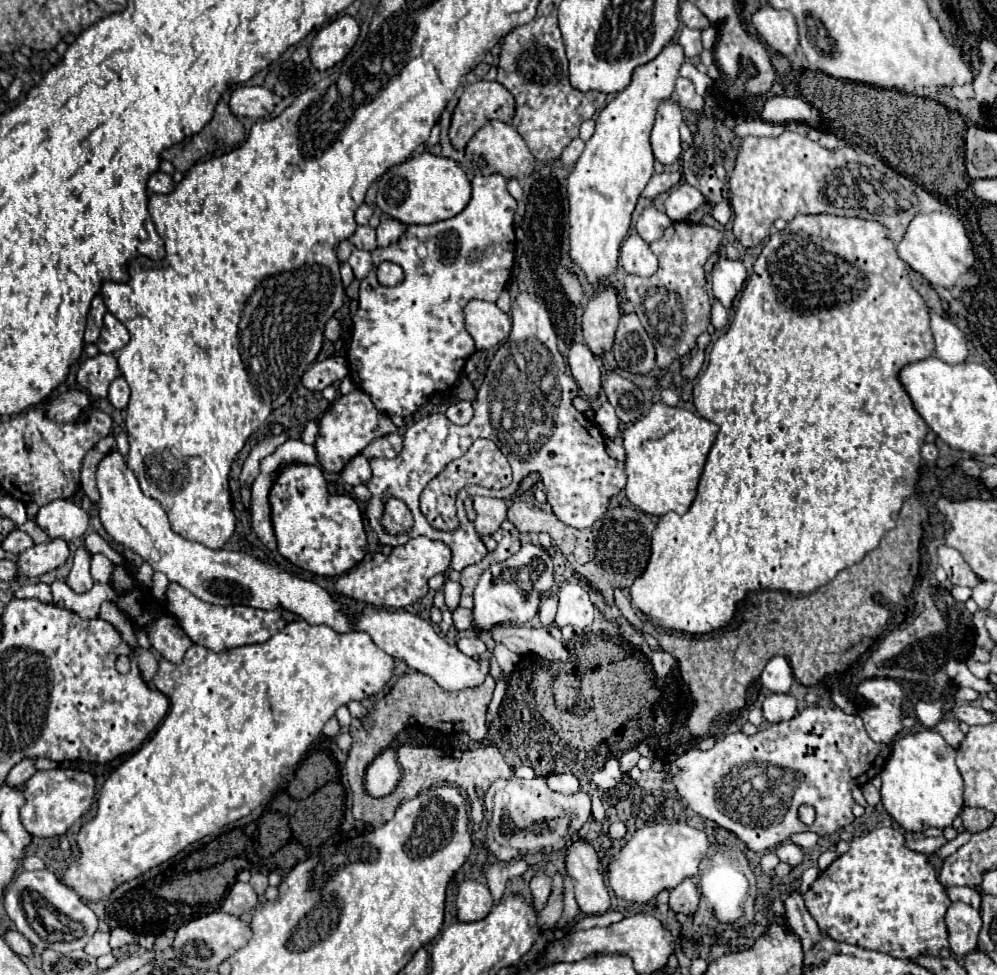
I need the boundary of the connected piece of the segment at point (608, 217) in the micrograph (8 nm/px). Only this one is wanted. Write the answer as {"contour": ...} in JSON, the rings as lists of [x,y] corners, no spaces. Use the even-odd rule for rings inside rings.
{"contour":[[[668,44],[656,60],[636,68],[626,90],[596,118],[596,132],[568,176],[568,224],[570,224],[570,260],[586,274],[590,284],[608,280],[618,268],[618,250],[628,234],[630,216],[636,208],[640,192],[646,188],[654,172],[654,154],[650,146],[650,130],[660,100],[672,96],[678,68],[684,64],[680,44]]]}

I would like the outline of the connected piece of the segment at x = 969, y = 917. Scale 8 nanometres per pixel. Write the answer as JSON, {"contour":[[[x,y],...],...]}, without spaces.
{"contour":[[[952,902],[946,912],[948,944],[956,956],[966,956],[976,950],[976,938],[980,932],[980,914],[976,908],[964,902]]]}

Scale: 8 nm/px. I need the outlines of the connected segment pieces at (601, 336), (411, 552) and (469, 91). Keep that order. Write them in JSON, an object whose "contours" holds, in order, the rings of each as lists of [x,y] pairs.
{"contours":[[[[602,290],[588,302],[582,316],[582,332],[588,348],[596,358],[612,350],[618,320],[620,308],[614,290]]],[[[418,536],[412,538],[408,544],[394,548],[388,556],[378,552],[372,554],[370,558],[364,558],[358,566],[354,566],[350,572],[342,574],[336,580],[336,592],[372,606],[404,608],[420,600],[428,592],[428,578],[444,574],[448,570],[448,564],[450,564],[450,550],[446,544]]],[[[476,80],[472,84],[466,84],[462,98],[454,110],[452,116],[452,124],[450,124],[450,142],[456,150],[464,150],[466,144],[470,142],[470,138],[476,134],[476,130],[480,130],[486,122],[490,120],[502,120],[502,122],[512,122],[514,116],[514,96],[498,82],[490,82],[490,80]]]]}

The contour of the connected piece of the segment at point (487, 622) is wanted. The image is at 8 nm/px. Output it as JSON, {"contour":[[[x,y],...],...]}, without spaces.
{"contour":[[[524,544],[522,550],[504,562],[492,564],[478,580],[474,590],[474,618],[482,630],[496,624],[524,624],[532,620],[540,606],[540,596],[554,584],[554,566],[550,554],[534,544]]]}

